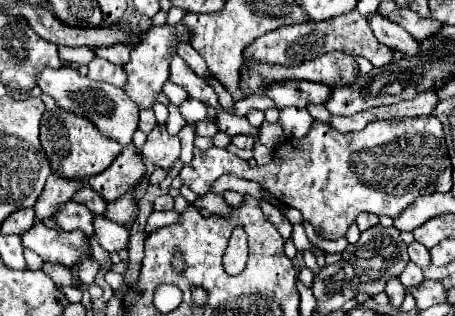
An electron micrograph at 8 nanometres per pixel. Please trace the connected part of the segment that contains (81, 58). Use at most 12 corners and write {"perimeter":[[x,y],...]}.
{"perimeter":[[59,47],[59,59],[89,65],[95,51],[89,47]]}

